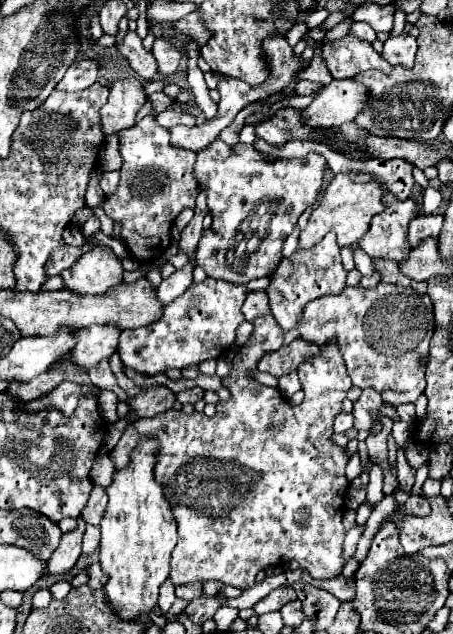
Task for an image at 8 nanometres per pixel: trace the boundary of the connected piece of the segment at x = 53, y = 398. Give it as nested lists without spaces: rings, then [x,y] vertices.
[[[63,381],[57,389],[53,389],[51,393],[27,401],[25,403],[25,411],[27,413],[39,413],[43,409],[59,409],[65,417],[71,417],[81,401],[81,397],[85,395],[93,395],[93,389],[89,385],[81,385],[81,383],[73,383],[73,381]]]

